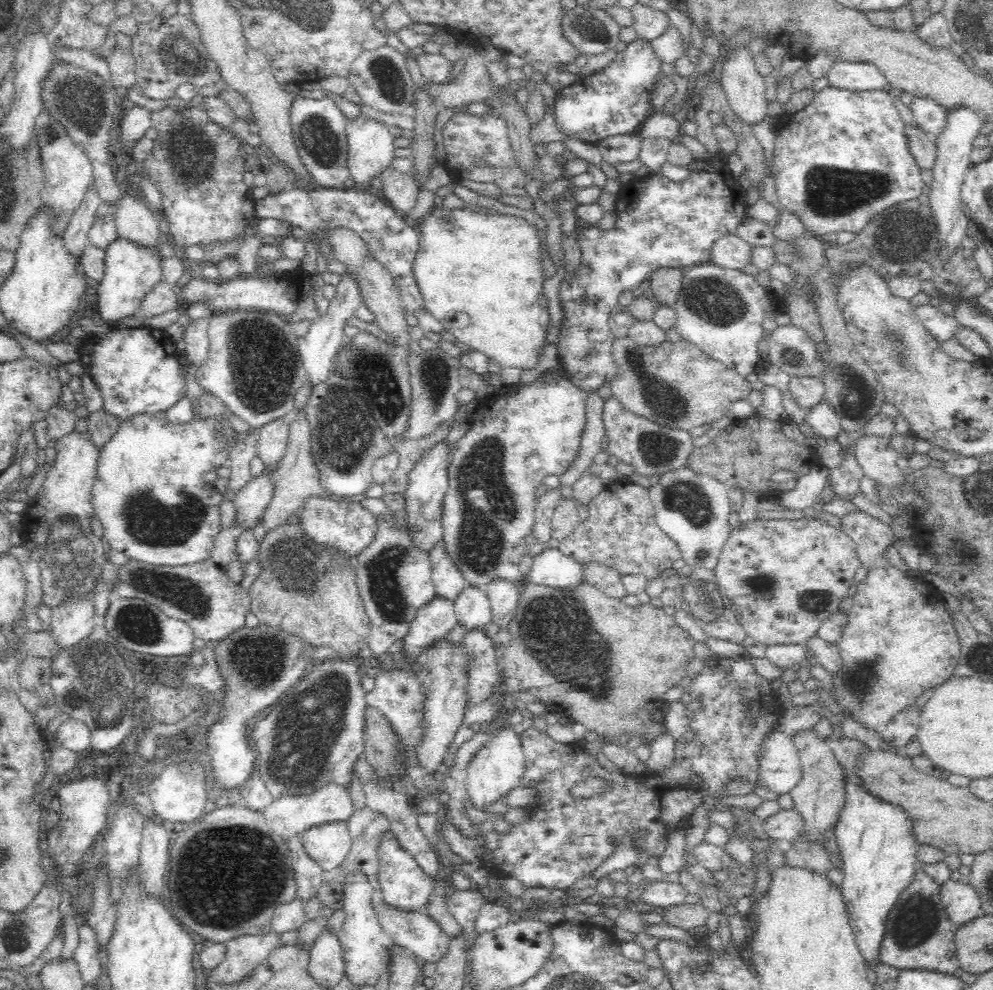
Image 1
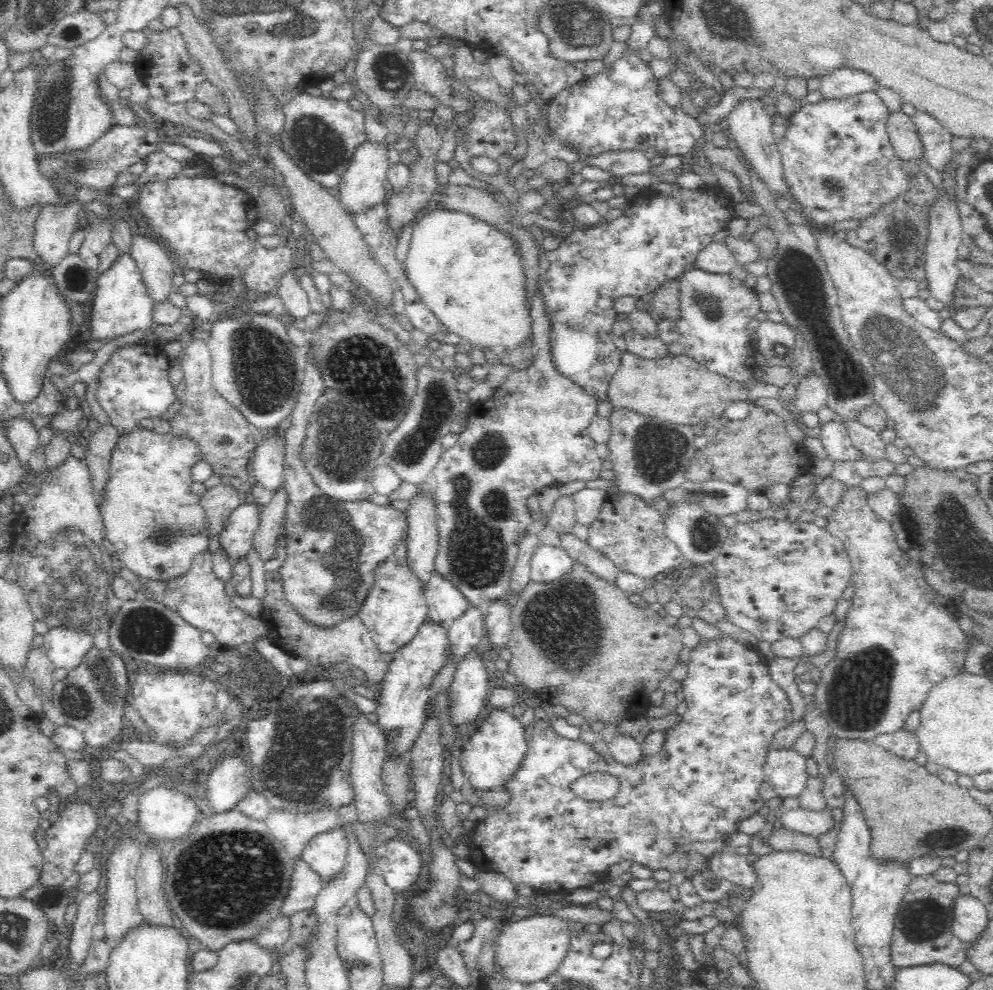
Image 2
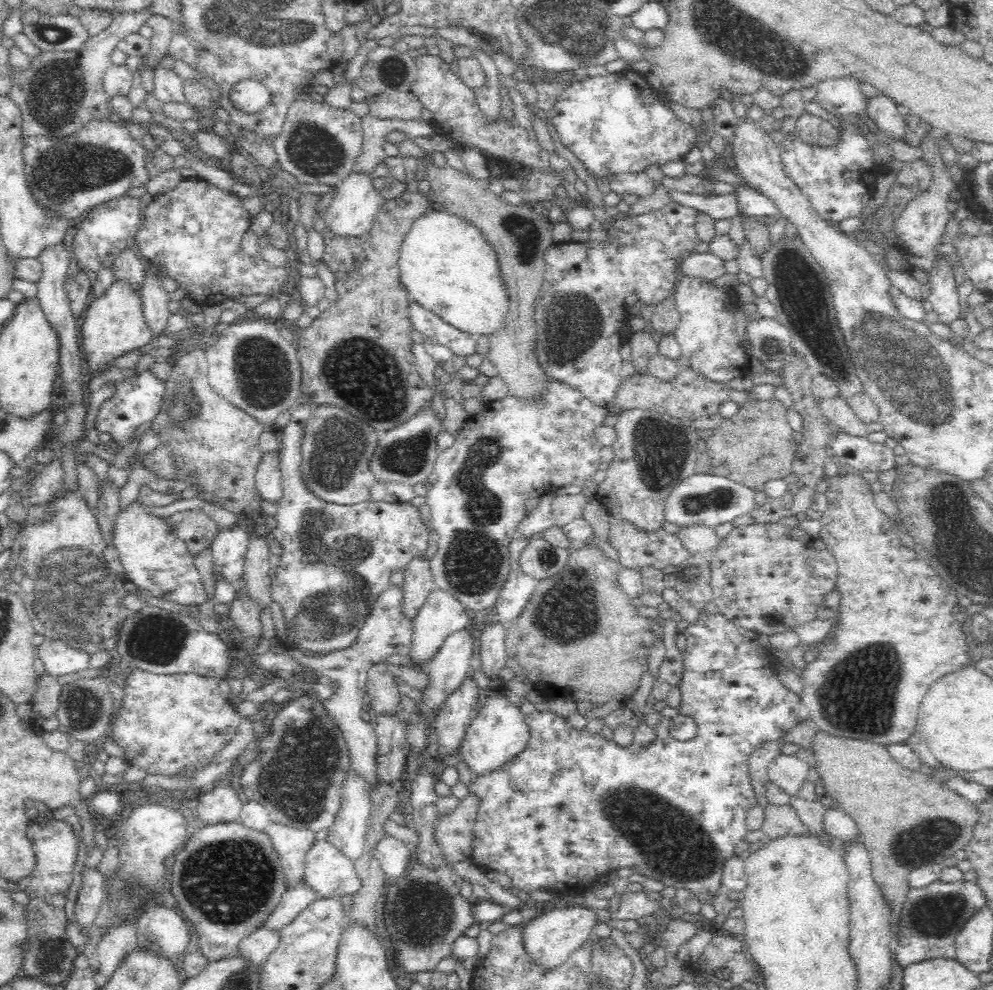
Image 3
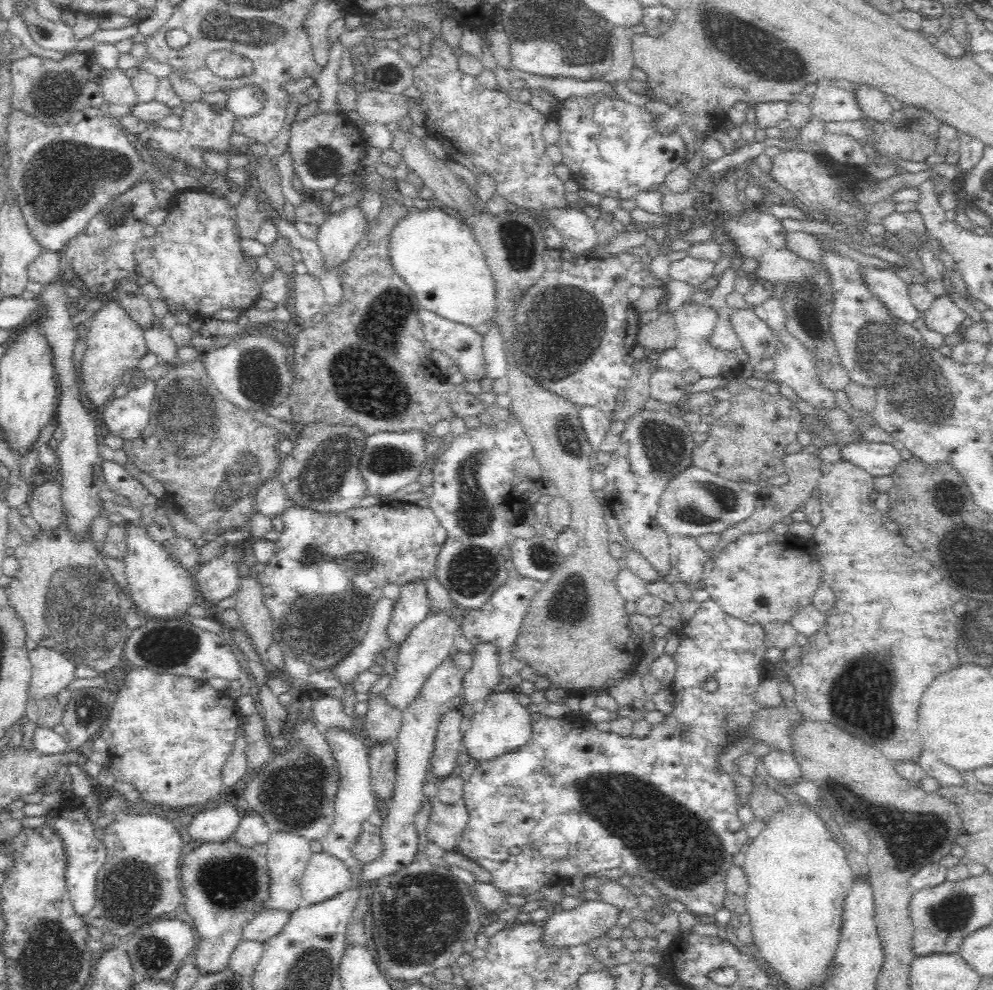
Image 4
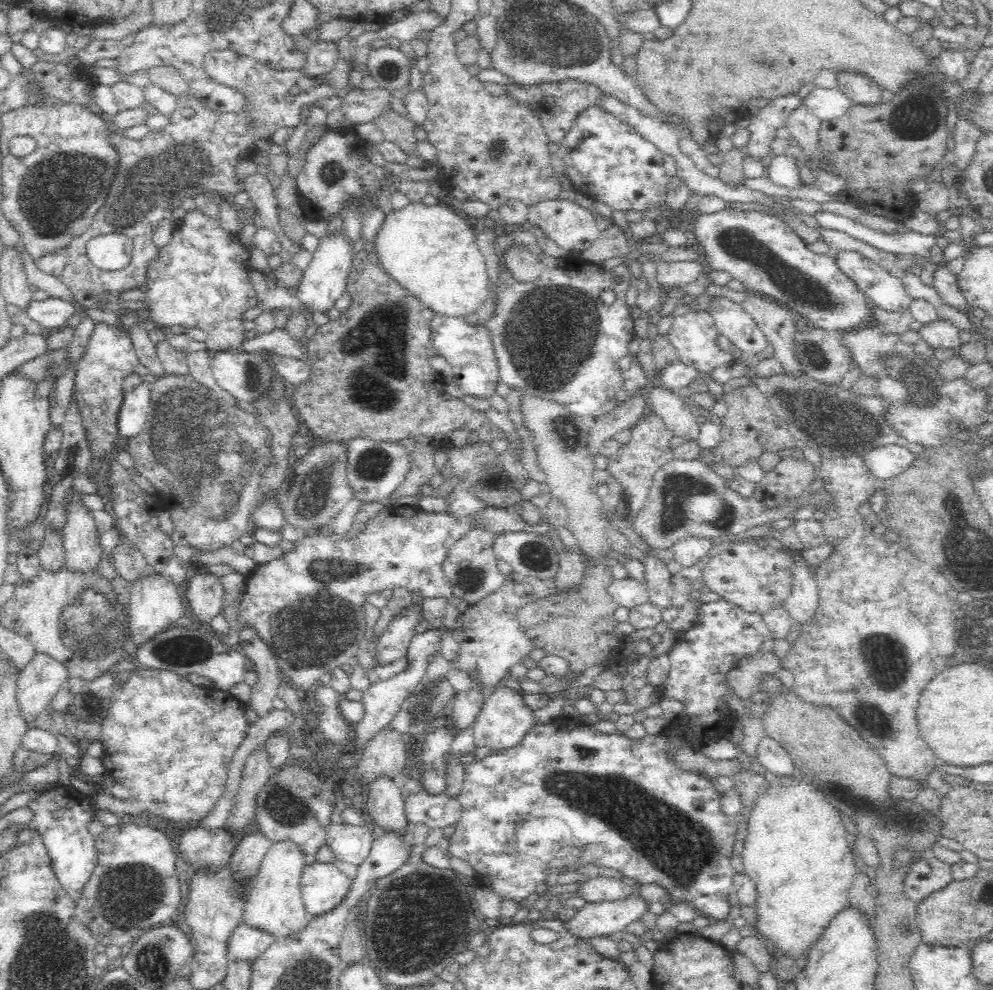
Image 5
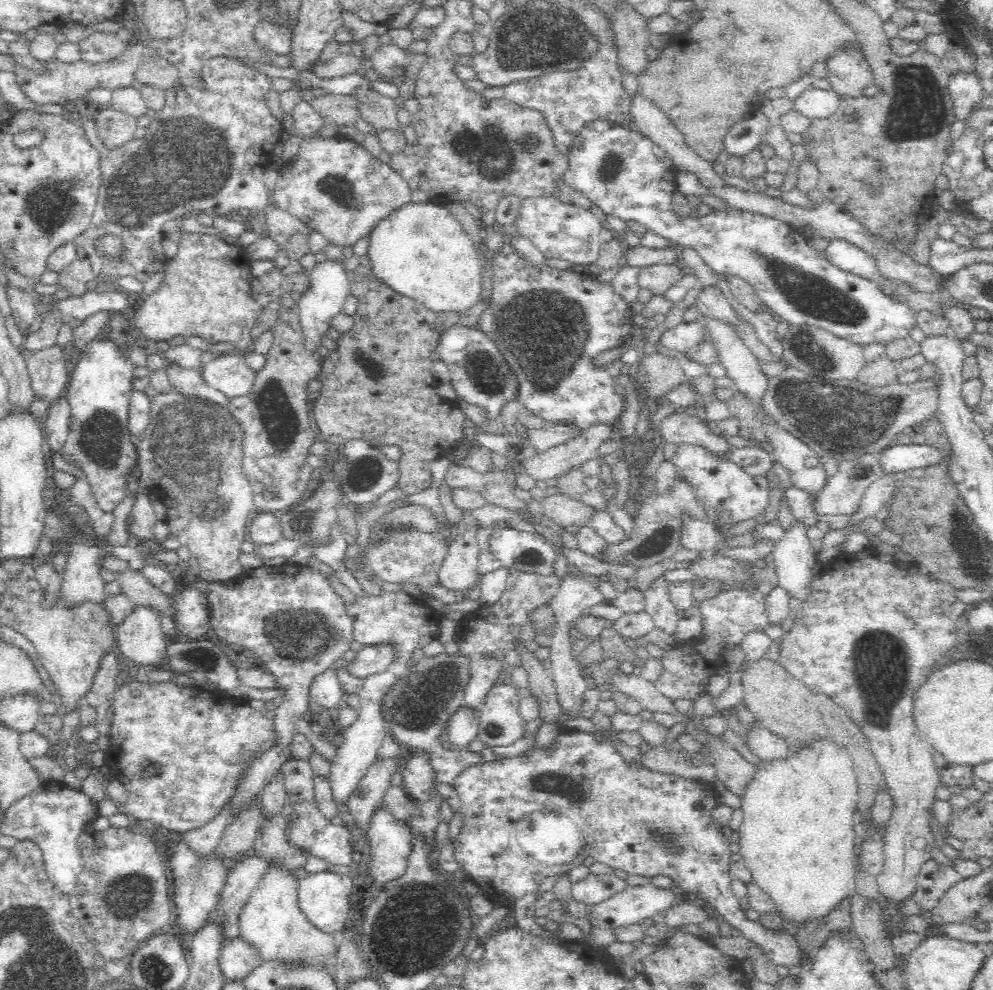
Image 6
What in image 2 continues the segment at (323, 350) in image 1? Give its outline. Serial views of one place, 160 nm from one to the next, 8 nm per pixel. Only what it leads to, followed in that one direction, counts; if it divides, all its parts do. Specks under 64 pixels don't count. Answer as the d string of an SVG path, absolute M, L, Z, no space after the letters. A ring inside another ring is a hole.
M308 360L300 394L288 416L290 426L280 431L284 445L281 488L286 499L281 533L286 537L286 558L277 573L284 598L306 625L336 629L342 621L359 618L377 582L377 570L394 558L400 544L408 546L409 509L398 510L370 500L336 500L322 494L314 484L307 472L303 450L310 417L325 390L322 377Z

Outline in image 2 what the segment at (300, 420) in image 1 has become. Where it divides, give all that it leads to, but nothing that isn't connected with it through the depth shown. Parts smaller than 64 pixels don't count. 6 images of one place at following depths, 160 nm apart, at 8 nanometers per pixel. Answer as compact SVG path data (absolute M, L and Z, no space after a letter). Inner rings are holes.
M280 488L259 513L260 522L253 536L251 547L256 550L258 558L264 563L274 558L276 540L282 531L284 506L286 506L286 499L284 499L282 488Z

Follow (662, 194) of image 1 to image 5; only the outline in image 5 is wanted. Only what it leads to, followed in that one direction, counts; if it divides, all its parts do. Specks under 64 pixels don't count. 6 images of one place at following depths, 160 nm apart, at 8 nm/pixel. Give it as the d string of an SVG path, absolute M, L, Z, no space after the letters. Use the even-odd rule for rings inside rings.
M510 228L506 231L500 231L494 240L495 255L498 258L498 280L497 287L495 288L495 310L494 313L486 320L485 328L488 330L491 337L496 357L498 357L498 365L500 365L501 381L510 387L510 390L516 390L520 392L524 398L540 398L542 401L552 402L555 405L560 405L568 414L573 414L579 417L584 417L586 420L591 421L597 416L608 414L620 406L620 402L616 400L616 392L623 387L621 378L621 370L626 365L629 358L629 352L627 351L627 345L630 340L634 338L634 321L631 319L630 306L626 304L624 300L624 294L629 285L629 279L631 278L631 271L626 267L618 265L610 271L604 271L600 266L592 265L586 261L578 261L575 257L569 257L564 259L556 259L550 257L544 253L538 246L535 237L524 230L518 230ZM517 243L522 248L528 250L529 253L534 254L536 258L543 264L543 273L530 284L518 282L509 266L506 264L505 254L506 251L514 249ZM604 290L613 290L617 297L614 298L614 302L606 302L606 298L600 298L600 294Z

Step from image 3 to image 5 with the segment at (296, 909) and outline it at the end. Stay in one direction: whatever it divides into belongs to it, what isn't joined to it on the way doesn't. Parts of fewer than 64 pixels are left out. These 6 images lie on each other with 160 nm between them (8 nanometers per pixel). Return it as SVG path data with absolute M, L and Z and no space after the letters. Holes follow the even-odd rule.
M240 922L228 938L226 961L252 964L272 946L273 942L262 931L252 929Z

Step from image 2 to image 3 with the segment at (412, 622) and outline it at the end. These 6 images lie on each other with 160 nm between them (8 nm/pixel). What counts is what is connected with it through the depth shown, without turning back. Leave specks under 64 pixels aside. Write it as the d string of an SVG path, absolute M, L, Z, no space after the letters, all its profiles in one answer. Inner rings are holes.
M389 585L374 603L366 626L359 630L356 642L352 646L346 647L345 651L335 650L332 654L319 657L306 654L304 649L298 646L288 648L291 655L305 668L310 668L312 672L320 676L321 680L332 682L336 686L333 695L321 700L322 707L328 713L330 723L336 725L338 732L342 733L344 742L348 745L353 766L357 766L359 772L371 780L372 785L374 783L374 758L376 758L375 727L362 710L362 698L366 693L368 670L374 664L384 663L386 657L392 656L392 654L404 657L410 648L412 621L404 619L401 614L402 591L403 589Z

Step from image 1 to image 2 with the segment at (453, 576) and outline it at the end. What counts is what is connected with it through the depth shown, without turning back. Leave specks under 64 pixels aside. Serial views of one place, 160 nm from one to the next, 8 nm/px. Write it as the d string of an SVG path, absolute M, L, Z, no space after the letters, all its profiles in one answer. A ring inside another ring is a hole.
M434 572L424 592L425 621L447 628L470 608L466 598L450 582Z

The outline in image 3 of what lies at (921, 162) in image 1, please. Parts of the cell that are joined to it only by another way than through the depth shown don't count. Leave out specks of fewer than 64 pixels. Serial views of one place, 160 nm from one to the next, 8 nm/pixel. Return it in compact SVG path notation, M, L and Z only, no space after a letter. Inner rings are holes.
M880 93L866 98L866 112L870 119L888 136L898 139L903 131L903 118L896 109L897 102Z

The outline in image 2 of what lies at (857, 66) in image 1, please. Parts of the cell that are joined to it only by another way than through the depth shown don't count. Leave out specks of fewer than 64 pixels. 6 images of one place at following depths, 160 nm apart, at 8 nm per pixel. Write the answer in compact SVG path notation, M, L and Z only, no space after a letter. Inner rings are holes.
M854 69L835 70L820 80L819 91L824 100L842 100L852 98L857 94L875 90L874 84L868 74Z

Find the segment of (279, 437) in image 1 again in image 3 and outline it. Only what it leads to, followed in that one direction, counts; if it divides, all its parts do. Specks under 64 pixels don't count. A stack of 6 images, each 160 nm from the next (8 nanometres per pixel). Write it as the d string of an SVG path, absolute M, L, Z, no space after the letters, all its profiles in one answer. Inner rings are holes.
M266 453L262 464L258 466L255 482L258 499L278 502L283 495L283 479L279 468L279 453Z

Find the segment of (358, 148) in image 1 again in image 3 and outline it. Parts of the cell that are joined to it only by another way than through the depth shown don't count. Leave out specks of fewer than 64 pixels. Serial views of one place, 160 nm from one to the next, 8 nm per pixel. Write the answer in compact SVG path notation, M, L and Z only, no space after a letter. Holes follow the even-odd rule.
M350 173L344 180L341 180L336 185L337 193L326 212L322 214L330 234L346 238L356 238L366 234L373 224L378 206L386 201L380 193L380 189L381 184L375 182L371 176L366 177L366 175Z

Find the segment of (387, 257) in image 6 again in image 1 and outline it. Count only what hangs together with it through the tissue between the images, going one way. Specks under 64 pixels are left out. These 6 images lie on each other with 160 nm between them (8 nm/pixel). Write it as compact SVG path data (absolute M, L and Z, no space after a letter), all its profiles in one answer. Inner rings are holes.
M442 206L434 207L434 210L426 214L420 220L420 235L418 235L418 251L412 260L412 270L414 278L421 295L423 296L429 314L439 322L439 324L452 333L457 340L472 347L474 351L482 352L496 368L518 367L532 369L536 364L536 353L545 346L545 329L549 324L549 312L546 307L546 299L542 295L542 273L540 273L540 261L538 261L538 239L532 231L530 224L524 219L518 219L512 215L501 215L492 213L483 215L470 211L467 208L450 209Z

